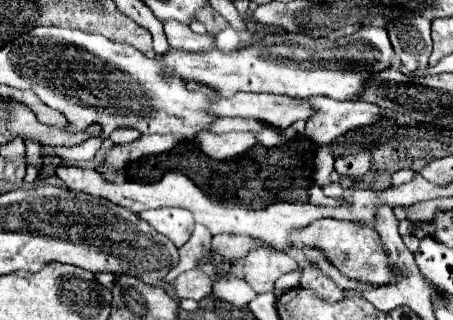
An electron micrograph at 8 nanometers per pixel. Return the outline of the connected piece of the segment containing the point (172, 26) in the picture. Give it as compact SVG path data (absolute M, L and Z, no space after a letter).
M166 22L164 32L170 48L182 48L189 52L203 51L209 46L209 39L214 38L214 34L210 33L195 34L189 26L178 24L178 22L170 22L170 24Z

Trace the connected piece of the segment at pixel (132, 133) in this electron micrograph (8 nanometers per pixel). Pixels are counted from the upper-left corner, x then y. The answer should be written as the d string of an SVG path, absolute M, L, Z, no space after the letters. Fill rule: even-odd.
M116 128L108 138L117 145L133 142L140 137L140 132L132 128Z

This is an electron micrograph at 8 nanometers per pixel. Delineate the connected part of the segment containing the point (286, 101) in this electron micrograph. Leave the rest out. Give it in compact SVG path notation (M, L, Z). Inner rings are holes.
M236 92L230 98L218 98L212 102L212 116L240 116L268 122L280 130L286 130L296 120L310 116L310 104L292 100L282 94L248 94Z

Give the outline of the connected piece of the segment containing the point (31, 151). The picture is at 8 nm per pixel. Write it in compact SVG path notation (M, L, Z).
M26 140L28 164L40 164L40 154L42 154L42 144L36 144L34 140Z

